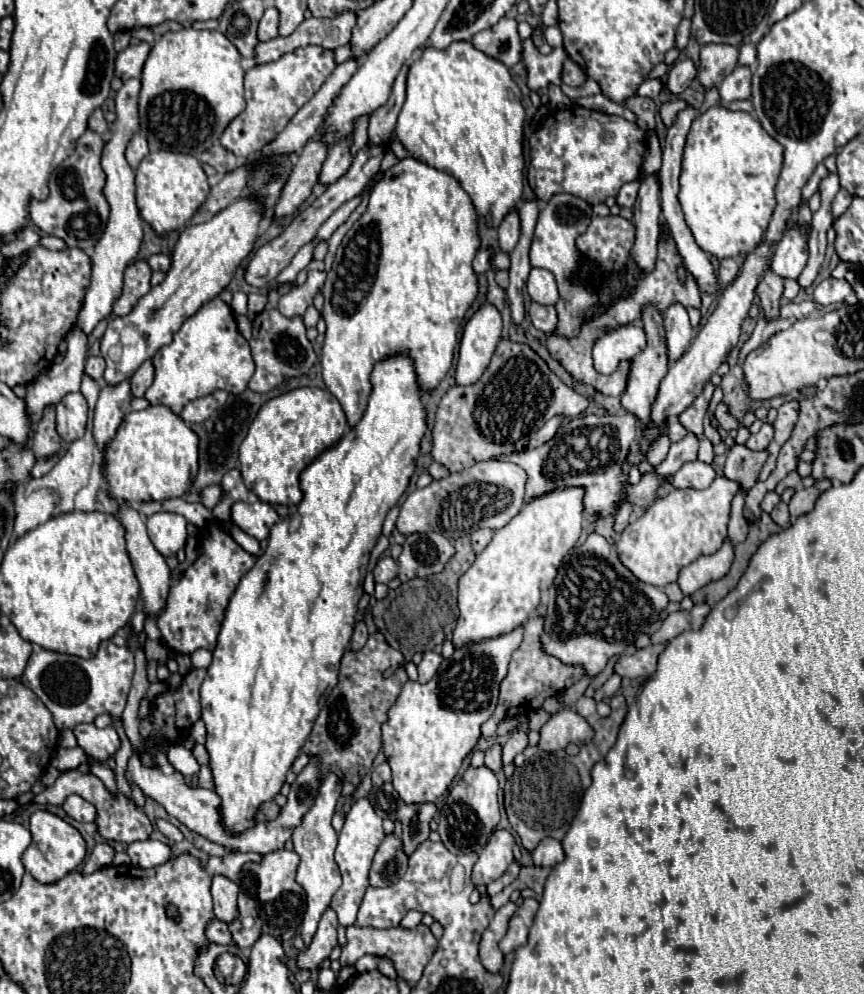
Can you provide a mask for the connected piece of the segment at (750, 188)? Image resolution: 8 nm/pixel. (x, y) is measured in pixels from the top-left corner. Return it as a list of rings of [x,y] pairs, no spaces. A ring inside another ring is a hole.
[[[716,105],[692,121],[684,147],[678,201],[682,205],[686,223],[692,229],[696,243],[708,255],[714,255],[718,259],[742,257],[750,249],[760,245],[762,235],[772,219],[772,211],[776,207],[774,187],[782,169],[782,155],[784,147],[760,127],[760,121],[756,117],[746,111],[730,111],[728,107]]]

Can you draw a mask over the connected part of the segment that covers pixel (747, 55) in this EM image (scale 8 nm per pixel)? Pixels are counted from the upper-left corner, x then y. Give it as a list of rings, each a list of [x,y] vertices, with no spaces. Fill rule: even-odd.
[[[744,43],[740,47],[740,59],[738,59],[738,63],[750,67],[750,65],[754,65],[754,61],[756,61],[756,45],[754,43]]]

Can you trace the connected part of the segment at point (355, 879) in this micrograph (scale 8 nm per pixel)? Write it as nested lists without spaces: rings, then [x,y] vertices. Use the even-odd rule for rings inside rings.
[[[368,799],[354,801],[348,815],[346,815],[342,831],[338,833],[336,863],[338,863],[340,873],[342,873],[342,887],[334,893],[332,905],[330,905],[338,915],[338,923],[344,925],[344,927],[354,925],[354,921],[356,921],[358,907],[360,907],[364,891],[368,887],[368,871],[370,871],[370,865],[372,865],[372,857],[374,857],[378,845],[382,843],[382,839],[384,839],[382,819],[376,815],[370,801]]]

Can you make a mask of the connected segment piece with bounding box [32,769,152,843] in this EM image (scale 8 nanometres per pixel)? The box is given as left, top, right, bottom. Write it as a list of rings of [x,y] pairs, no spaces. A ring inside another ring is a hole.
[[[70,769],[70,771],[62,771],[60,777],[56,779],[56,783],[52,787],[46,787],[44,791],[37,794],[32,799],[32,804],[41,805],[60,805],[68,795],[80,795],[84,797],[86,801],[90,801],[94,807],[96,807],[96,827],[98,827],[98,833],[106,839],[106,841],[120,841],[120,843],[134,843],[134,841],[142,841],[142,839],[148,839],[150,833],[152,833],[152,823],[150,819],[146,817],[146,813],[134,803],[132,797],[126,797],[122,795],[120,791],[116,793],[110,793],[104,783],[88,773],[84,775],[82,771],[76,771],[76,769]]]

